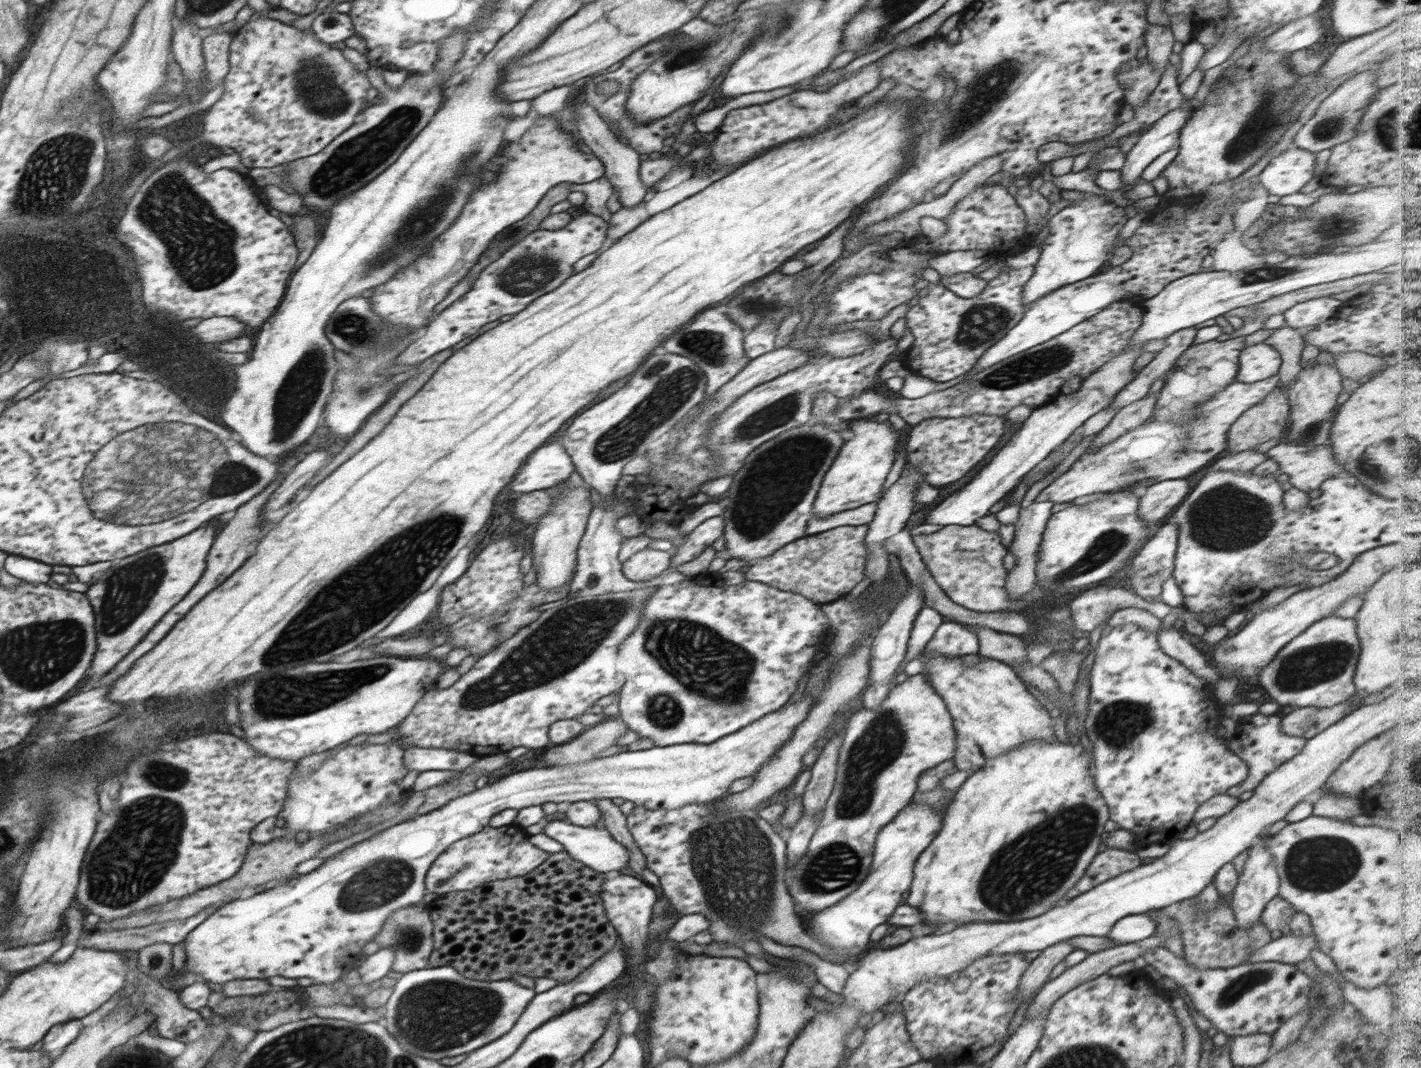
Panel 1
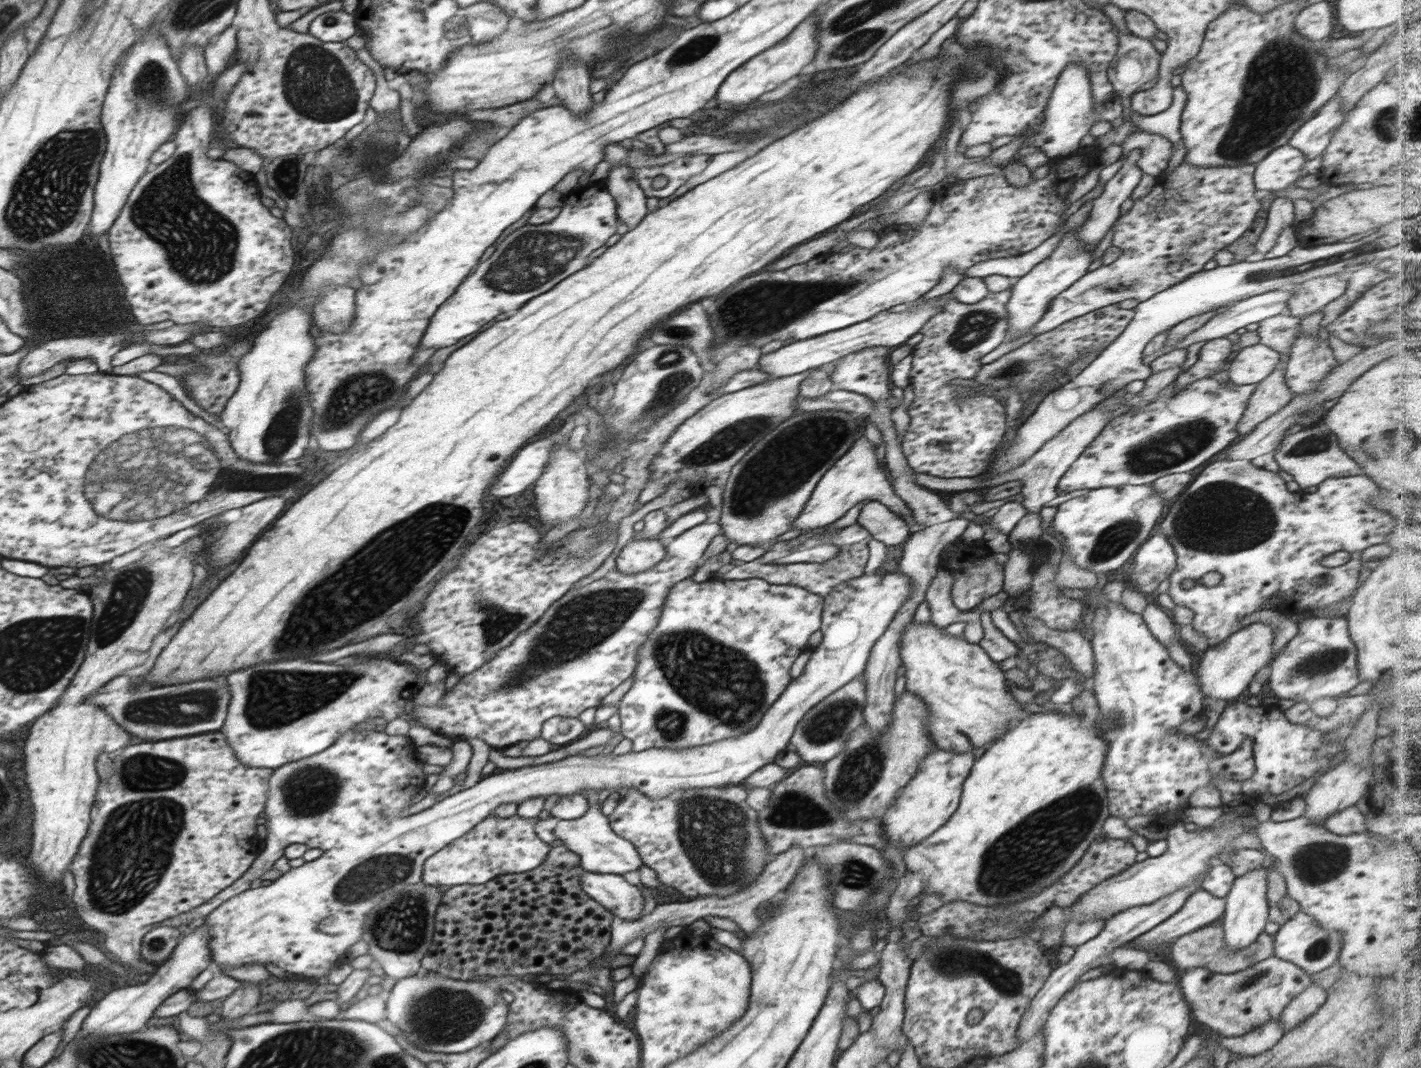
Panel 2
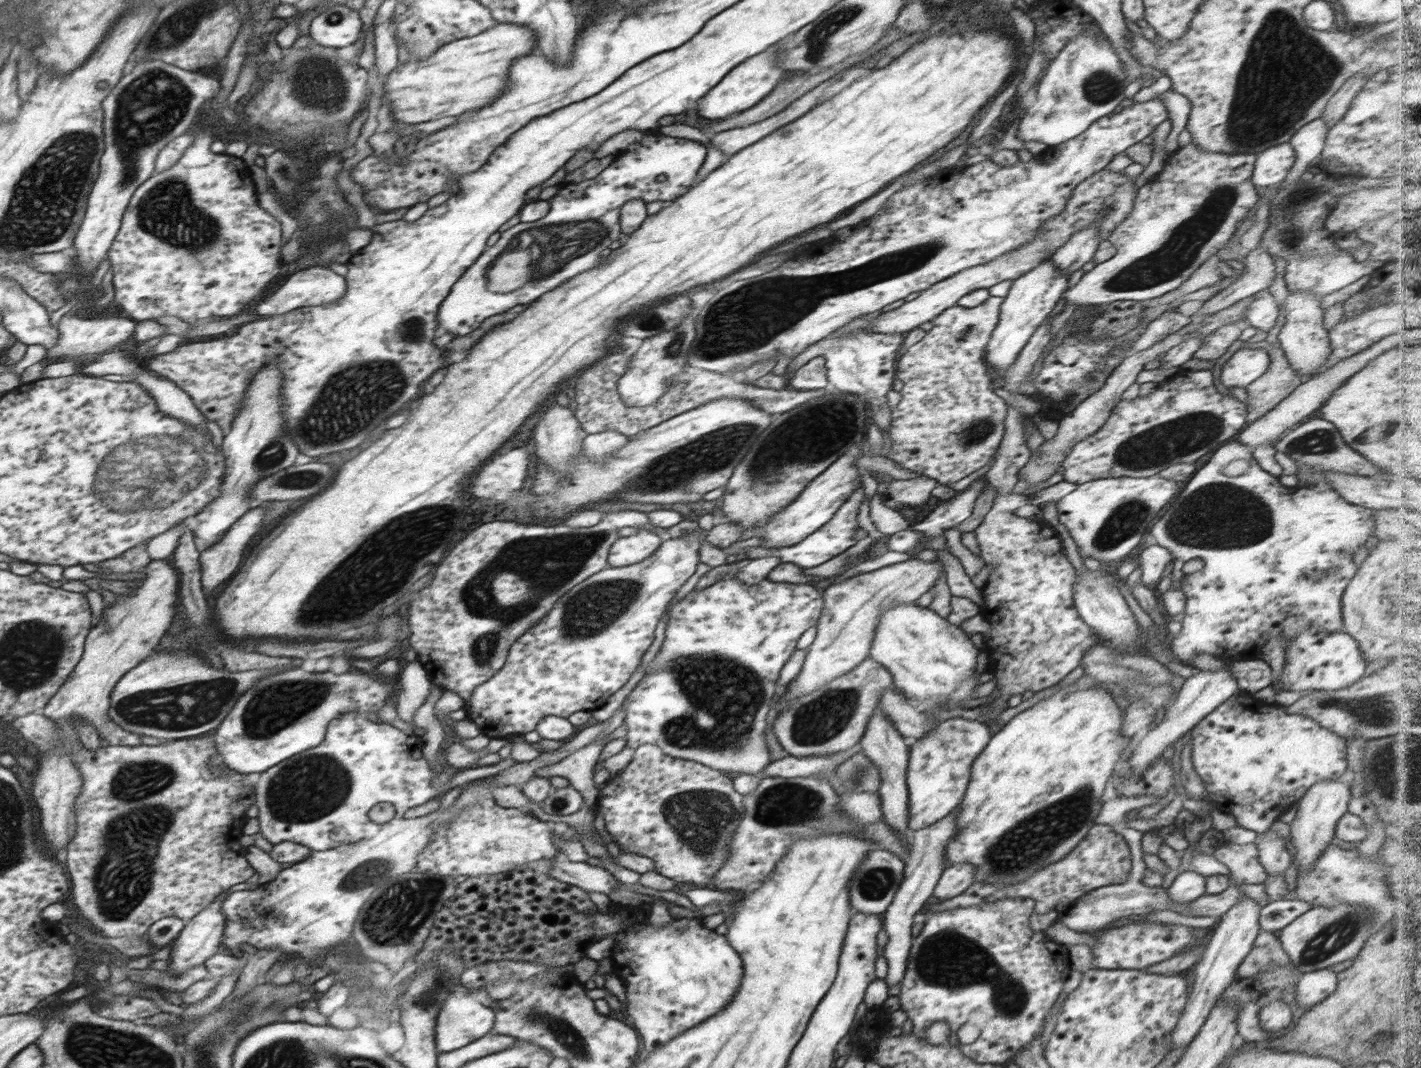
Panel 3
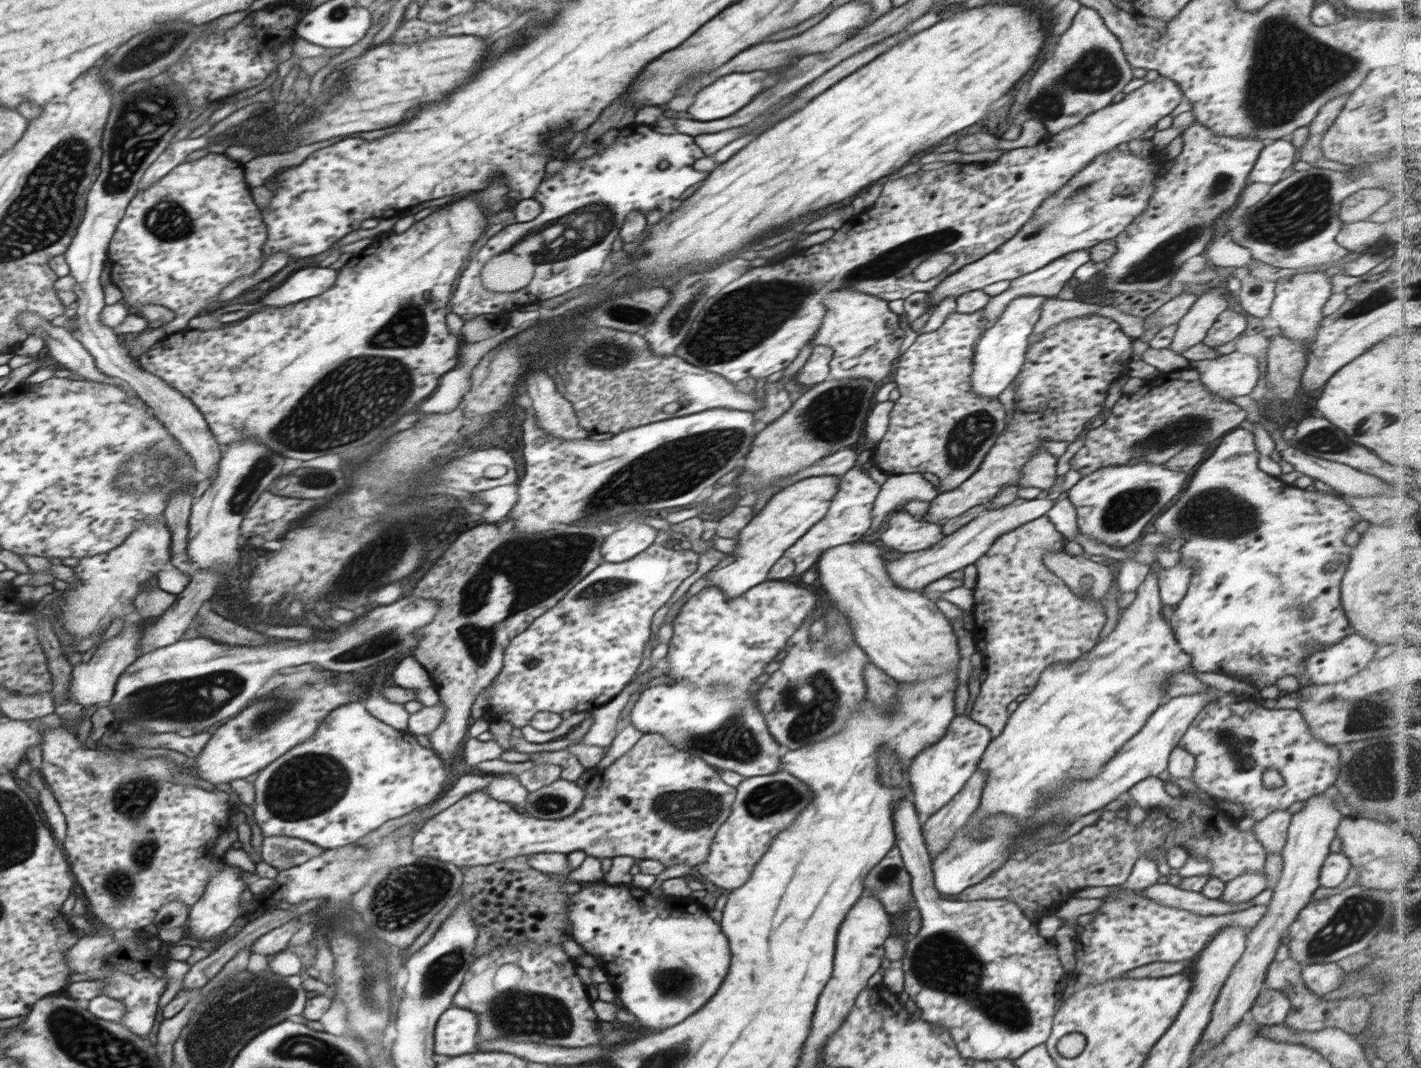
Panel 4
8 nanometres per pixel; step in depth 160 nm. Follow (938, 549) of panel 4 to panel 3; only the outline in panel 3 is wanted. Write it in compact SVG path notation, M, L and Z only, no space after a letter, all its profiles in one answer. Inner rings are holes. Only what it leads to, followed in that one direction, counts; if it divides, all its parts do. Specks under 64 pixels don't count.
M910 558L872 572L855 575L825 588L816 638L808 647L808 653L798 675L789 682L785 692L780 691L781 699L777 705L779 713L789 708L797 698L812 694L864 662L870 654L881 614L897 604L914 603L931 590L942 572L943 565L938 559L922 561Z

